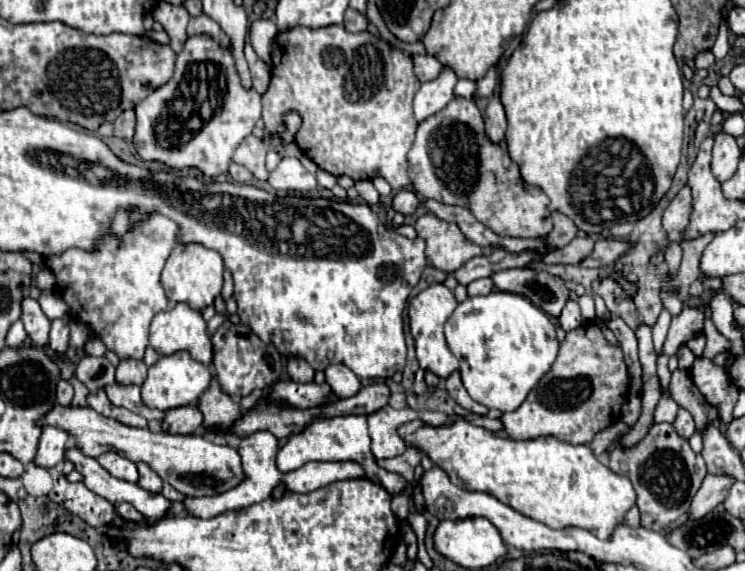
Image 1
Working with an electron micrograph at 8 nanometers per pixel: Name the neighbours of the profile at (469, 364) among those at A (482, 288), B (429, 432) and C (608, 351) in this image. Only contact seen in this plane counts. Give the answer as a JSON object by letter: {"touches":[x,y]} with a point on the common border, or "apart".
{"A":{"touches":[481,295]},"B":"apart","C":{"touches":[536,382]}}

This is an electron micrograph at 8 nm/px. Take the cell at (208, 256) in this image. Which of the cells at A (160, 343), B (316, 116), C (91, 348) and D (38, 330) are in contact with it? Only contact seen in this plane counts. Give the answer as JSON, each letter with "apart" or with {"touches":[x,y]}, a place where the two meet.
{"A":{"touches":[187,304]},"B":"apart","C":"apart","D":"apart"}

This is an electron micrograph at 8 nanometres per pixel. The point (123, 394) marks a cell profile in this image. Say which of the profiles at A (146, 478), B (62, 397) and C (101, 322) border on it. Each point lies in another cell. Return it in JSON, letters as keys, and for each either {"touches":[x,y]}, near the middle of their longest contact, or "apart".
{"A":"apart","B":"apart","C":"apart"}

